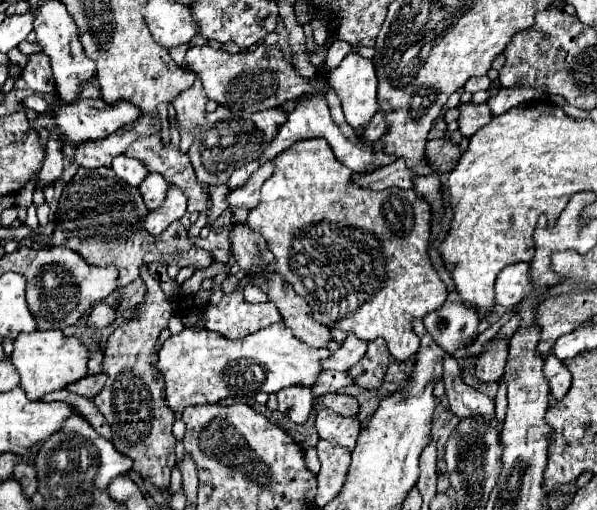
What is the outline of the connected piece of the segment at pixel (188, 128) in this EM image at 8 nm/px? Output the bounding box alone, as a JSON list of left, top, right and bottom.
[172,79,208,151]

